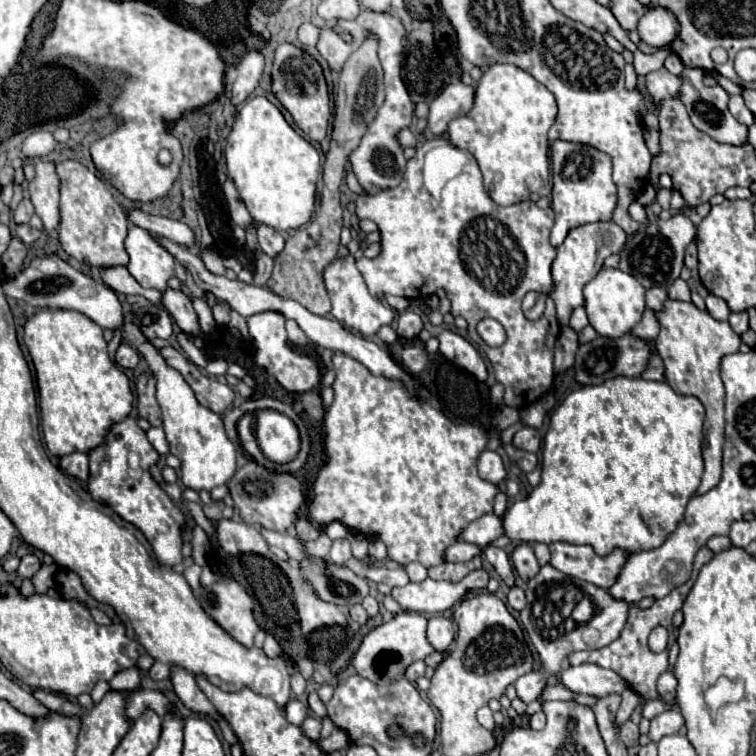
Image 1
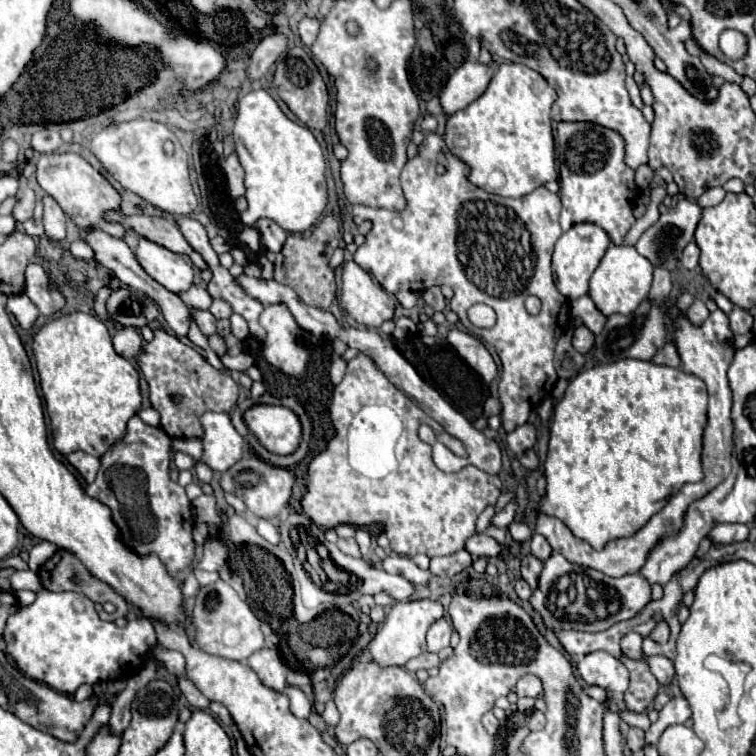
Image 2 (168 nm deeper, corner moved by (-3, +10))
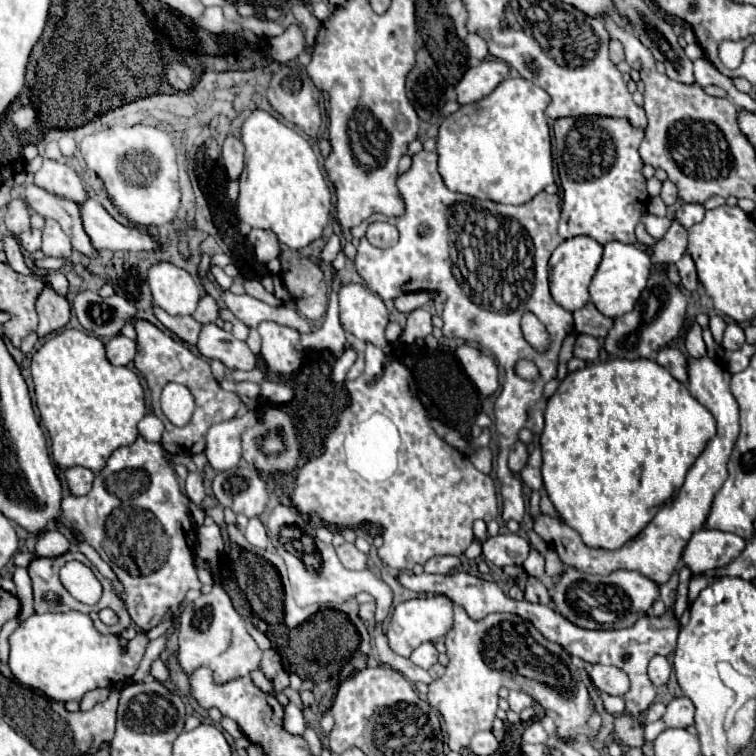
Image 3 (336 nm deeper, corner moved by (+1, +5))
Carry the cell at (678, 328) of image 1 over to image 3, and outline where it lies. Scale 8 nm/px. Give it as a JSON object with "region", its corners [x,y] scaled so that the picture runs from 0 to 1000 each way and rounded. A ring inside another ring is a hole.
{"region":[[[933,471],[927,476],[911,474],[911,519],[943,548],[943,553],[948,558],[948,577],[943,582],[938,582],[938,587],[933,590],[927,603],[919,608],[919,614],[909,624],[906,640],[901,643],[896,656],[890,661],[885,661],[869,677],[869,683],[856,693],[856,698],[843,712],[832,714],[819,728],[779,725],[769,714],[769,709],[750,693],[742,693],[729,683],[716,683],[713,688],[708,688],[708,704],[721,717],[726,717],[726,720],[731,717],[739,738],[750,749],[758,749],[776,759],[808,759],[813,754],[845,754],[851,762],[861,765],[869,772],[880,772],[888,765],[914,706],[933,696],[943,659],[946,659],[948,648],[956,643],[956,638],[962,635],[962,611],[964,611],[967,595],[970,595],[975,574],[978,574],[978,537],[964,516],[964,503],[967,503],[964,489],[959,489],[956,481],[940,476],[938,471]]]}

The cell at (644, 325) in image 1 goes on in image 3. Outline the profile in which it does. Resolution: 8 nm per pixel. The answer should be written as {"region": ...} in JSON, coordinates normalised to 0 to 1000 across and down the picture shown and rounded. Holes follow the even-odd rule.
{"region":[[[890,291],[882,310],[866,323],[866,333],[861,344],[866,352],[893,349],[906,336],[906,328],[909,328],[909,304],[896,291]]]}

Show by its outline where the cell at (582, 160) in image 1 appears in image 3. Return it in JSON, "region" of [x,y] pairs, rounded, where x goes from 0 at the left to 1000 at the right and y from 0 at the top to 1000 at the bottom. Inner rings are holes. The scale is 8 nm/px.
{"region":[[[766,153],[737,156],[734,198],[739,217],[739,235],[745,246],[745,278],[742,286],[753,294],[758,312],[782,312],[792,323],[819,317],[840,323],[840,299],[851,294],[856,307],[874,317],[888,291],[856,283],[856,246],[848,230],[851,214],[845,206],[845,190],[853,183],[851,169],[840,169],[829,156],[806,153]]]}

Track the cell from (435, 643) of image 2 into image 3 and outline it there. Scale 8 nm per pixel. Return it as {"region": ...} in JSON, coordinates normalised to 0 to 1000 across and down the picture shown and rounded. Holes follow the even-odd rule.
{"region":[[[562,849],[562,852],[557,852],[554,857],[546,860],[546,865],[544,865],[541,873],[549,881],[554,881],[554,884],[567,886],[573,878],[578,878],[578,860],[575,860],[575,854],[570,849]]]}

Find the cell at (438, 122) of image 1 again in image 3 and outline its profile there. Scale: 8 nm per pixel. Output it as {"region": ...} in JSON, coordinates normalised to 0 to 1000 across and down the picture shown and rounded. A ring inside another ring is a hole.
{"region":[[[639,79],[636,85],[620,90],[602,114],[607,138],[623,138],[647,127],[671,101],[673,87],[663,79]]]}

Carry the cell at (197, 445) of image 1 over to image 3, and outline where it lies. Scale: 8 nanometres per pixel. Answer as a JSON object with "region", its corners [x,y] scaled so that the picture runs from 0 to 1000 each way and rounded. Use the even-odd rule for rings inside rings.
{"region":[[[324,550],[282,561],[274,571],[271,603],[284,622],[306,622],[319,606],[319,577],[332,561]]]}

